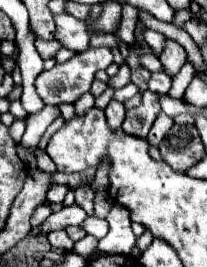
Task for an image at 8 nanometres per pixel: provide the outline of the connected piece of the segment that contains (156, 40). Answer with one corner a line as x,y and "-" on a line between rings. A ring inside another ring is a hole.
149,28
146,29
144,36
150,48
156,53
157,56
160,56
165,47
166,37
162,33

